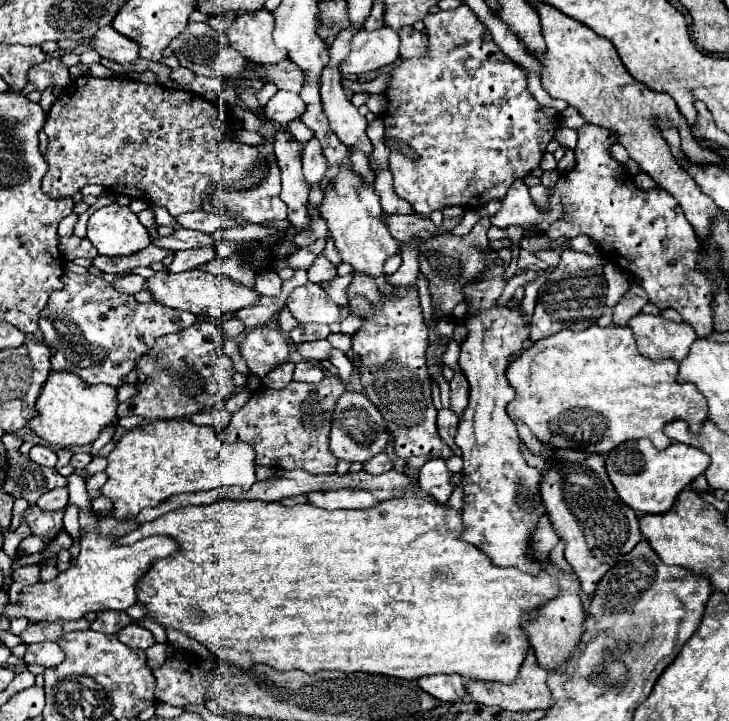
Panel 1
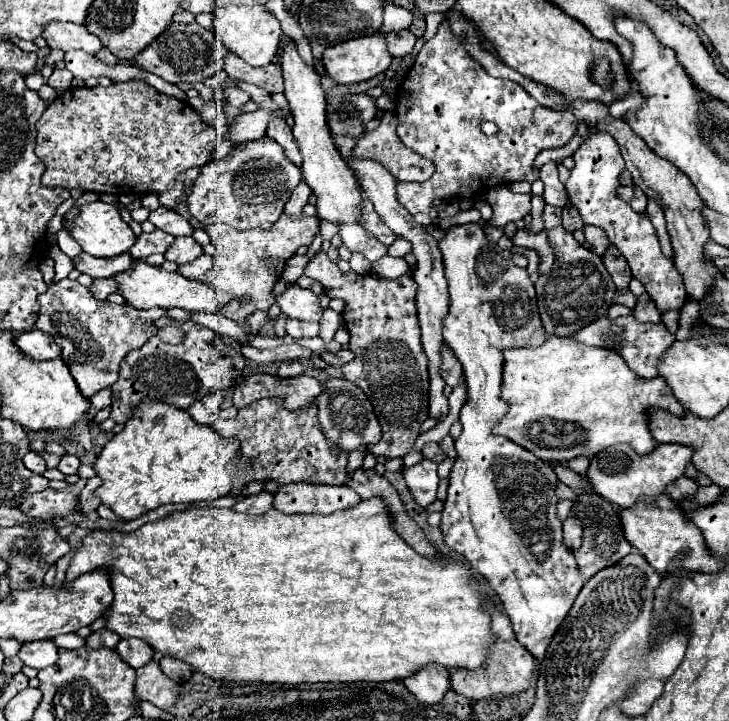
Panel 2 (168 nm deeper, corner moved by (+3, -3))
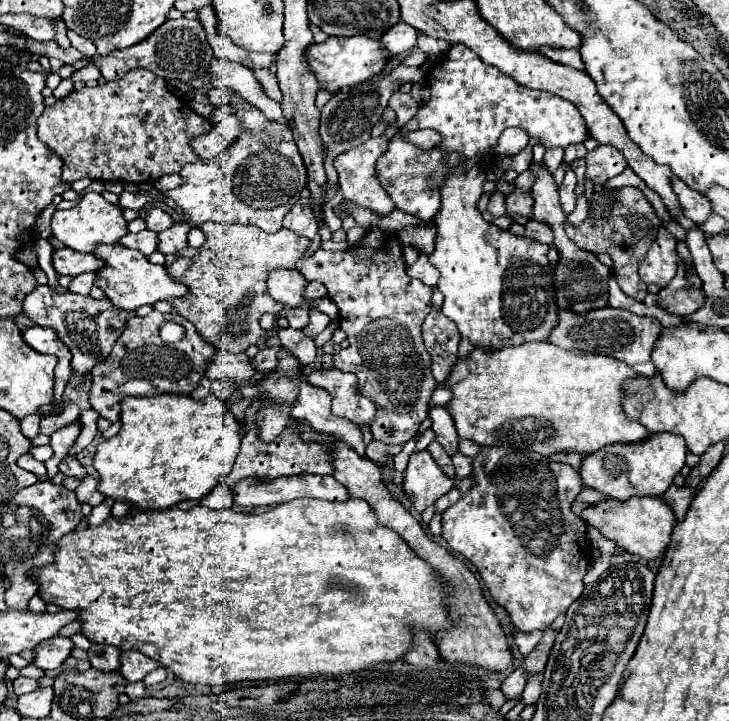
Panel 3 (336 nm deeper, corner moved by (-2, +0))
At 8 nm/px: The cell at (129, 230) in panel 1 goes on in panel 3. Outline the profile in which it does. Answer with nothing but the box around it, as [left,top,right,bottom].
[52,193,128,253]

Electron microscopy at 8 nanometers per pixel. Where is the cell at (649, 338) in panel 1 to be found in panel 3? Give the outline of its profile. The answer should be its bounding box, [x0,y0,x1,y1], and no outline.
[548,307,664,377]

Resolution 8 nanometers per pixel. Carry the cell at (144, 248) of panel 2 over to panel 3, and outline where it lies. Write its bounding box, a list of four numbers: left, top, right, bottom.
[120,229,158,257]

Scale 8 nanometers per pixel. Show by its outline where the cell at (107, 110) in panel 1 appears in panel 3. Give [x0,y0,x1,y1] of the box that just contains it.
[38,69,212,183]

